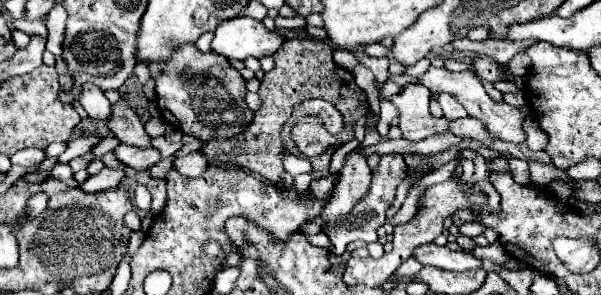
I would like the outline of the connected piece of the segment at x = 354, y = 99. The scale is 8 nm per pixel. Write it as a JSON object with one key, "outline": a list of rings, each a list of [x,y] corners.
{"outline":[[[312,38],[286,40],[284,46],[272,56],[274,68],[266,72],[262,78],[262,84],[258,90],[262,104],[254,112],[250,126],[246,126],[246,130],[236,138],[206,142],[202,148],[202,154],[210,158],[208,162],[220,164],[220,166],[226,162],[232,162],[276,184],[276,182],[282,182],[284,178],[282,156],[286,152],[280,144],[280,130],[282,130],[282,124],[290,118],[296,104],[310,98],[322,98],[332,106],[342,108],[344,118],[360,118],[366,112],[366,94],[354,82],[354,74],[346,68],[340,68],[334,62],[332,52],[334,52],[332,46],[320,40],[312,40]]]}

